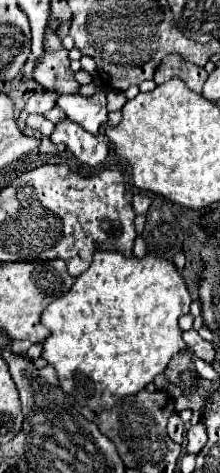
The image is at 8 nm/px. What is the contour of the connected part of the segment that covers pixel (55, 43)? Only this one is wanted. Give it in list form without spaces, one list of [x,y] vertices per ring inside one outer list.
[[[48,21],[44,45],[46,53],[38,61],[34,69],[34,81],[40,83],[45,91],[58,94],[76,94],[80,89],[80,83],[74,79],[74,73],[70,71],[70,59],[68,51],[62,47],[62,41],[54,35],[58,23]]]

